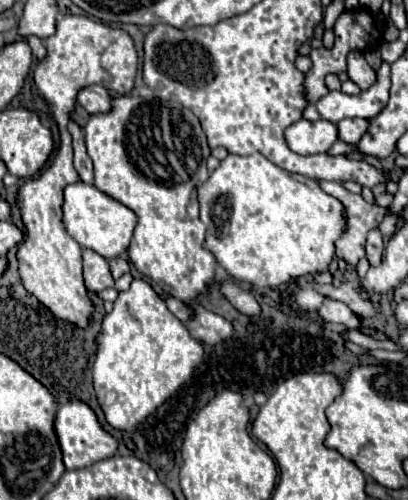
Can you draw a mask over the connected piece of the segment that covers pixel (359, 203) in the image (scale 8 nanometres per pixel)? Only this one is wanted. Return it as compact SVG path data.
M320 181L320 187L342 201L348 213L348 229L336 241L336 257L344 259L348 265L356 267L356 263L366 255L366 237L370 229L376 229L384 215L390 213L388 207L380 207L376 203L364 201L362 195L350 193L342 187L342 183L334 181Z

